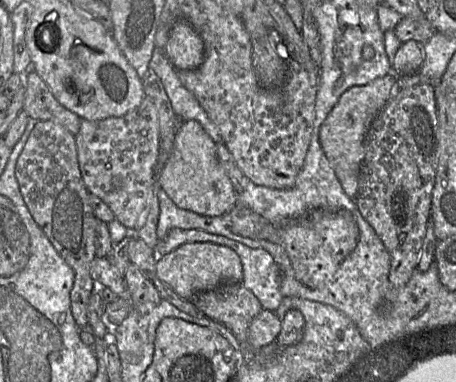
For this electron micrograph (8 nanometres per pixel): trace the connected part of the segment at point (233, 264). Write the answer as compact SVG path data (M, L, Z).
M188 242L158 257L156 274L180 297L191 300L195 294L215 288L224 282L242 282L243 267L238 254L225 245L213 242Z

